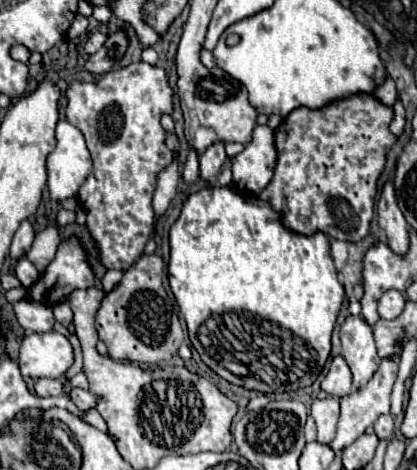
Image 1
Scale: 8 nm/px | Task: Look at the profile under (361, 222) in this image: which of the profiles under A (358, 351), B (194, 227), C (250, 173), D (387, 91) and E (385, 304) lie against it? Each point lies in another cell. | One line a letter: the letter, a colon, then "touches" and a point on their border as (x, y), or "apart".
A: apart
B: touches (288, 228)
C: touches (274, 163)
D: touches (380, 100)
E: apart

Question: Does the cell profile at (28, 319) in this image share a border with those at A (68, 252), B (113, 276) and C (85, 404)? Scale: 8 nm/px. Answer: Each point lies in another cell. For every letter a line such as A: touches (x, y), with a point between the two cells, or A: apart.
A: touches (38, 302)
B: apart
C: apart

